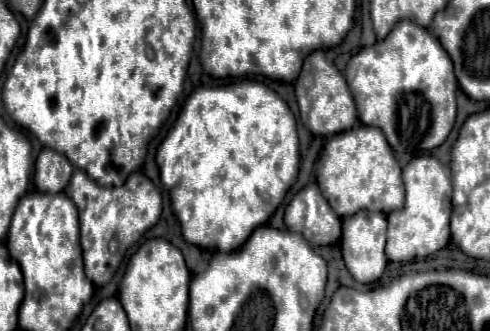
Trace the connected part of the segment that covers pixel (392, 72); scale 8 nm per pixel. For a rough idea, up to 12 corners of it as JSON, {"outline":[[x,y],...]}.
{"outline":[[400,20],[344,76],[394,152],[432,150],[458,82],[426,28]]}

